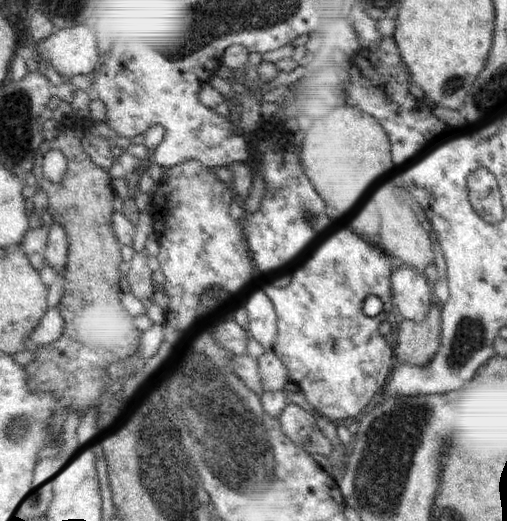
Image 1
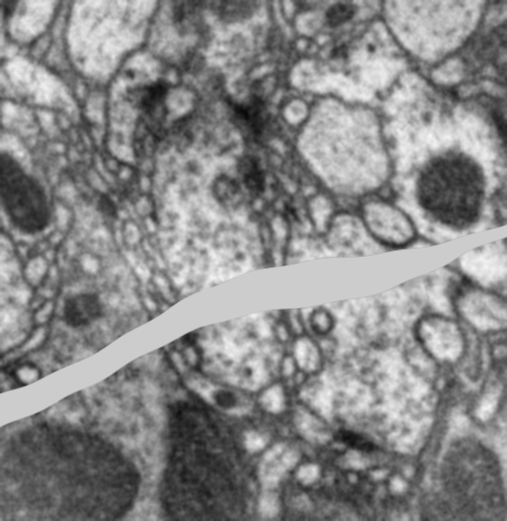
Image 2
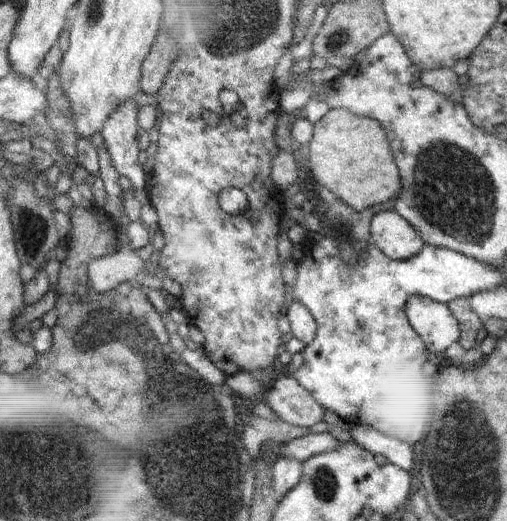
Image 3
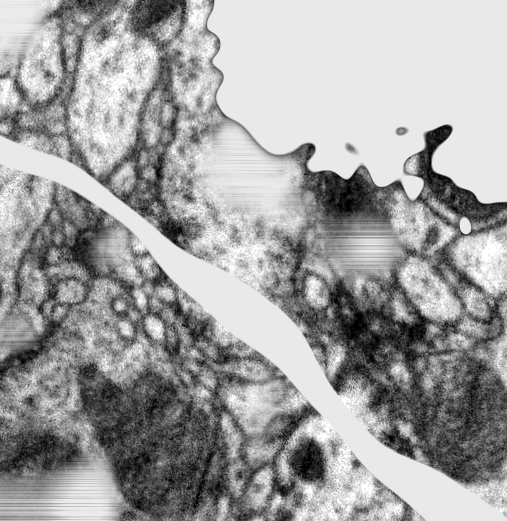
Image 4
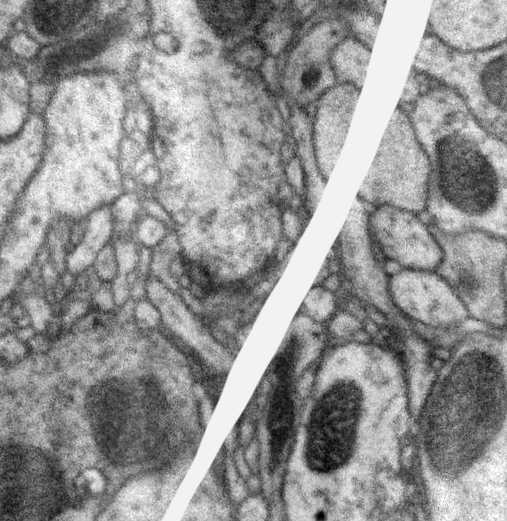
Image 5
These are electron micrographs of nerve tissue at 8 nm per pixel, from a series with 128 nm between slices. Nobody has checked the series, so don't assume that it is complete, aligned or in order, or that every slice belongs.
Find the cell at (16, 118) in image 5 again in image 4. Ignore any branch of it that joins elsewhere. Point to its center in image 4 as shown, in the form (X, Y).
(43, 72)

